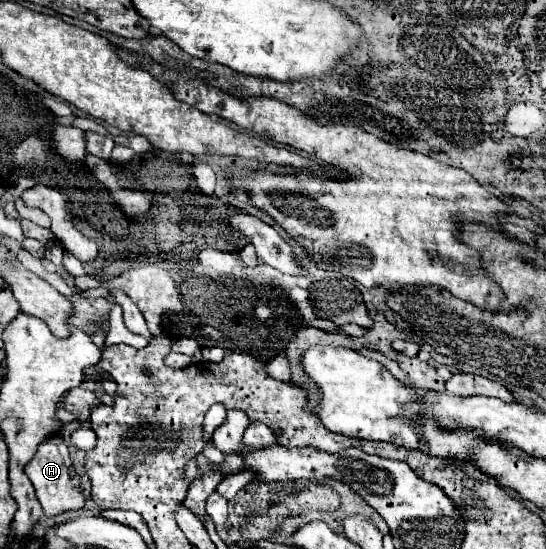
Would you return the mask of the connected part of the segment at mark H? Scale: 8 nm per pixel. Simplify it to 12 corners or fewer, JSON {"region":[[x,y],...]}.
{"region":[[46,438],[26,464],[44,514],[84,506],[68,446]]}

